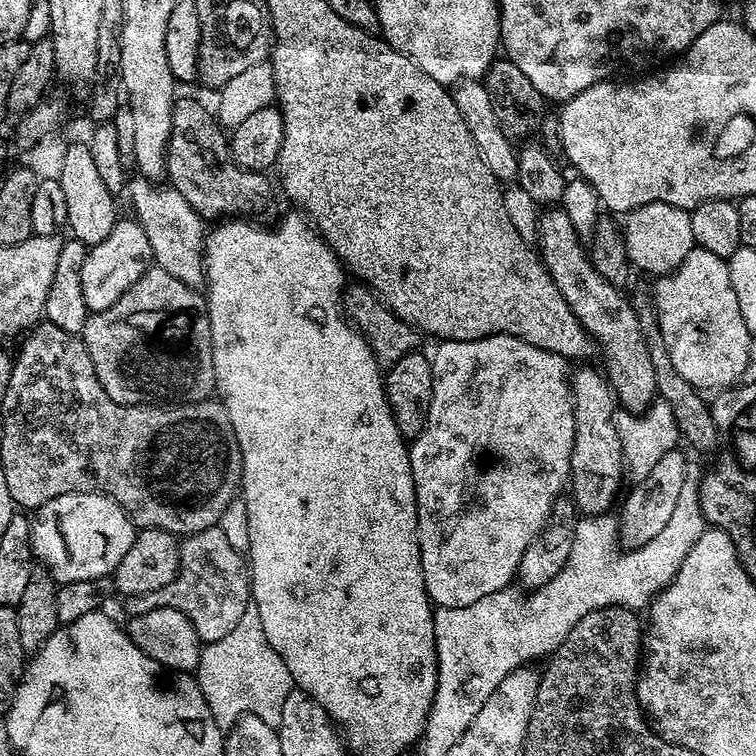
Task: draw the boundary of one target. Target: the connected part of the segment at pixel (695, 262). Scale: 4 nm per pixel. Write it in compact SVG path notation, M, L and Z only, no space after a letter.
M693 247L686 254L684 261L678 265L667 276L661 276L655 281L656 284L656 324L660 327L658 332L659 339L666 342L666 351L668 352L668 361L674 366L674 370L678 370L678 374L682 374L682 378L686 378L686 382L690 382L698 390L704 388L720 388L716 390L724 390L729 386L735 385L737 381L744 375L747 370L748 360L751 358L751 344L754 341L753 333L749 332L746 321L742 319L742 309L738 306L738 294L734 294L734 282L732 281L732 270L729 261L725 257L718 254L710 254L710 250L702 250Z

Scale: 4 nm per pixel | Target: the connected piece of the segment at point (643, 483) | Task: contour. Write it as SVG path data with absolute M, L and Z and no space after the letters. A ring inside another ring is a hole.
M680 450L668 451L654 463L654 466L650 466L650 472L645 477L637 479L632 484L633 488L627 489L628 497L626 492L623 497L624 505L622 500L619 505L620 512L618 511L618 540L625 549L640 548L646 542L650 542L650 538L654 538L658 530L665 528L666 522L670 522L674 514L674 506L678 506L682 482L686 482L689 474L690 468Z

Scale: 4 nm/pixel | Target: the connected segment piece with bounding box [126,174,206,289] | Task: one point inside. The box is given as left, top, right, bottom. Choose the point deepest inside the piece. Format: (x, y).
(177, 235)

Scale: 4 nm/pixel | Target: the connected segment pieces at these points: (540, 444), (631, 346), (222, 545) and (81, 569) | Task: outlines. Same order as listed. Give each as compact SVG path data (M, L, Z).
M487 336L486 338L478 338L477 340L441 340L435 346L437 347L436 353L431 353L430 356L432 362L432 397L430 398L430 410L424 421L424 429L420 431L419 436L411 441L408 457L410 458L412 477L414 478L416 517L418 518L416 533L418 534L418 546L420 547L420 557L422 558L422 578L426 582L428 599L432 601L433 605L441 608L461 608L462 606L470 606L470 602L478 602L478 598L486 598L486 594L505 591L511 585L508 583L511 580L515 581L517 579L516 571L522 562L522 554L526 554L526 546L530 546L533 538L544 529L544 524L548 521L548 515L554 506L554 502L569 487L572 474L572 451L574 450L574 402L572 401L570 368L564 357L542 350L538 346L530 346L530 342L519 340L513 336Z
M548 206L539 213L538 255L544 261L544 269L550 274L554 286L558 286L562 298L566 298L580 325L596 341L599 355L604 355L606 379L612 385L619 407L632 413L645 413L653 407L658 393L654 360L650 358L644 328L631 302L623 296L625 293L598 274L591 255L585 245L583 248L580 244L583 244L582 238L563 207Z
M219 526L183 537L180 569L170 586L162 586L162 590L154 590L150 594L129 596L126 600L129 617L146 614L146 610L155 608L182 610L182 614L190 618L198 638L204 644L226 638L226 634L238 626L242 614L246 614L249 602L250 572L245 557L230 546L229 539Z
M71 492L58 498L50 498L50 502L35 509L31 522L33 557L56 579L57 585L86 582L86 578L112 576L126 550L130 550L138 531L120 503L111 500L103 492Z

